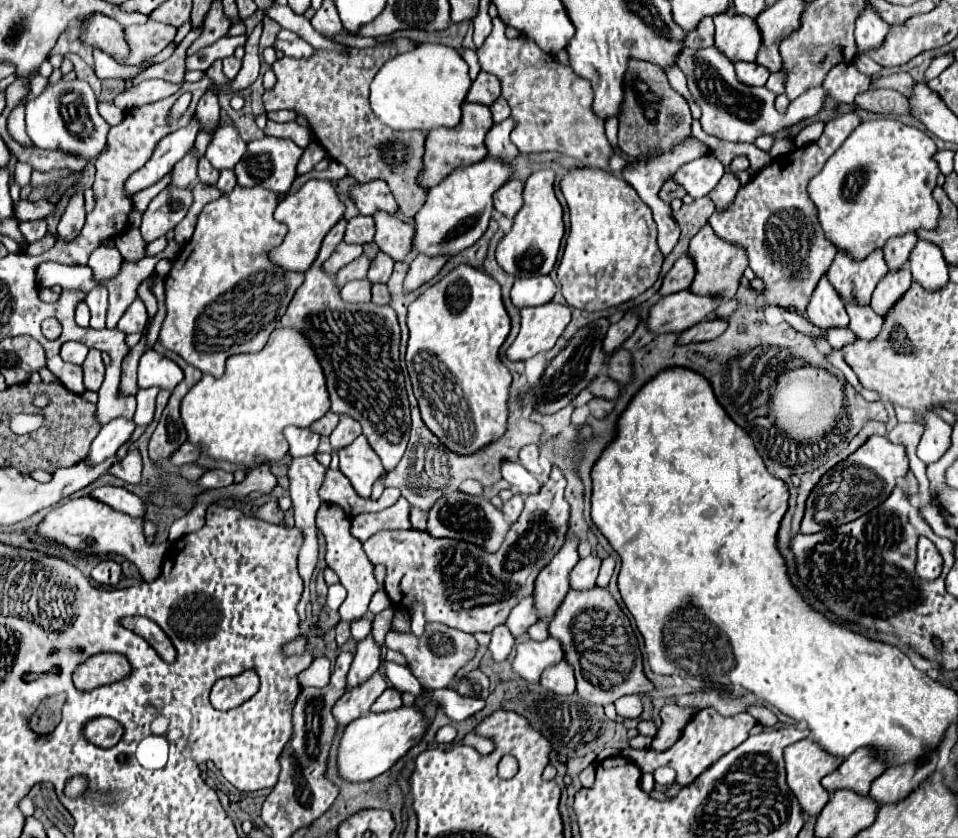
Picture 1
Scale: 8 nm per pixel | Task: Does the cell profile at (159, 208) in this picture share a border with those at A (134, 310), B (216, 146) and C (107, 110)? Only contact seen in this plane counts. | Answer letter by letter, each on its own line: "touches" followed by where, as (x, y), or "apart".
A: apart
B: apart
C: apart

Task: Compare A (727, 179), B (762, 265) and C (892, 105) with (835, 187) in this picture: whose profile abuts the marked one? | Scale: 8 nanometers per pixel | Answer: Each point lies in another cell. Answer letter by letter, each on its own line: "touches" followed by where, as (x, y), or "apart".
A: apart
B: touches (812, 200)
C: touches (891, 116)

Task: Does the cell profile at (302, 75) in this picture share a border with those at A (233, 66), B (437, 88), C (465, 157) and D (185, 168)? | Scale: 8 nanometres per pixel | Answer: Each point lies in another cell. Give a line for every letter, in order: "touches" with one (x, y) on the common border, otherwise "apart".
A: apart
B: touches (370, 104)
C: touches (422, 165)
D: apart

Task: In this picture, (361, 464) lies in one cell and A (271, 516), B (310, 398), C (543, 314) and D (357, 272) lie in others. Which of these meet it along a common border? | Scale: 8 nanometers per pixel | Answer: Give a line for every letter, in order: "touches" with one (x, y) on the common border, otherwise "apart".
A: apart
B: apart
C: apart
D: apart

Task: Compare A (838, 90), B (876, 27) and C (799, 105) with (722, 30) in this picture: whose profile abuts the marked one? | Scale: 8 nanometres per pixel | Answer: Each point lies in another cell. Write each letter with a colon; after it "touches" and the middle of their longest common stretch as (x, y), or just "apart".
A: apart
B: apart
C: touches (722, 53)

